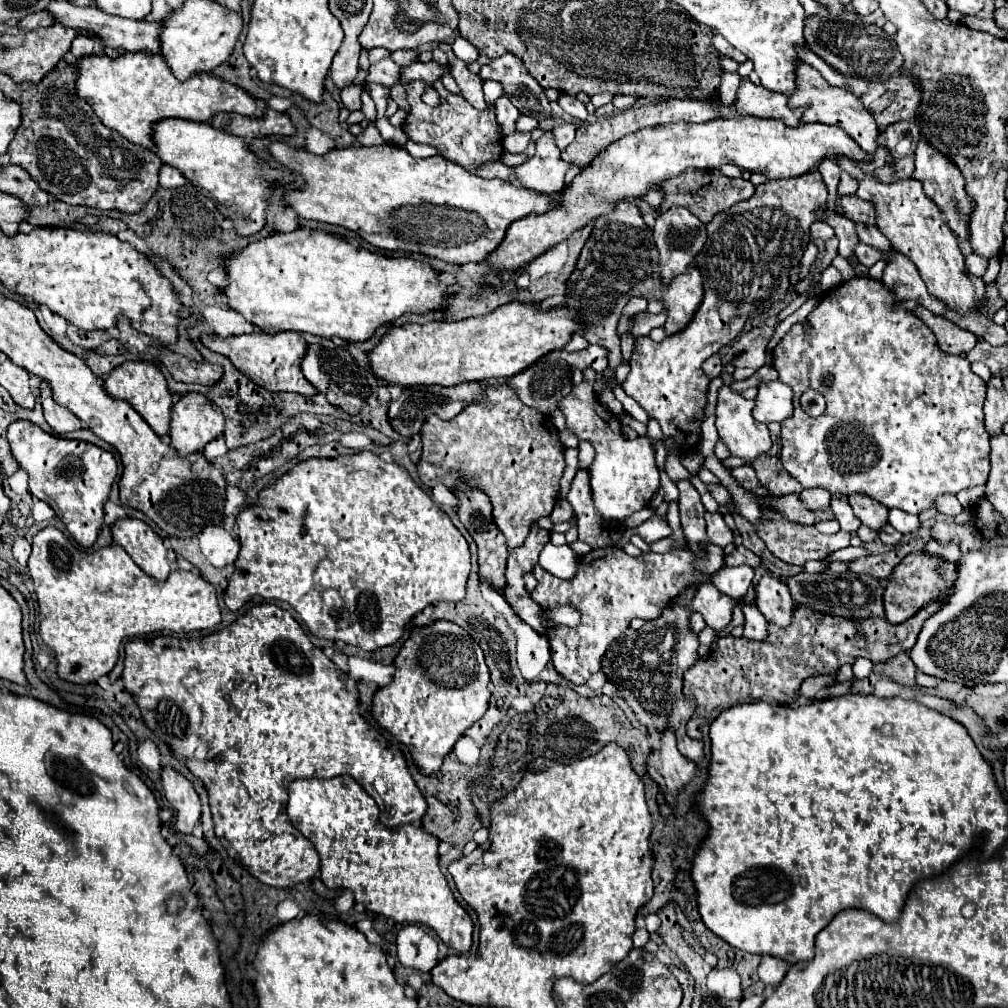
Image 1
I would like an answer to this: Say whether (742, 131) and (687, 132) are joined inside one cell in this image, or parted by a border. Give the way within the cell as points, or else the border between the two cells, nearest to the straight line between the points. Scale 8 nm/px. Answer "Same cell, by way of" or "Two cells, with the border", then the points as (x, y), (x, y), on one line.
Same cell, by way of (715, 134)

